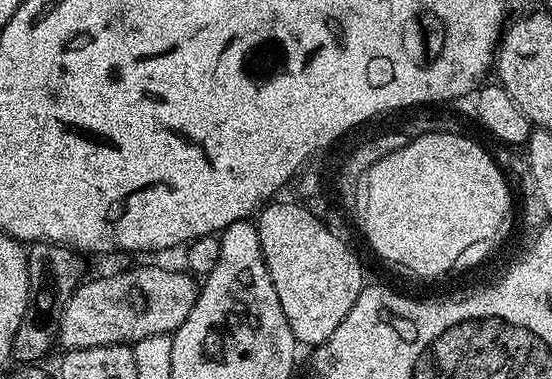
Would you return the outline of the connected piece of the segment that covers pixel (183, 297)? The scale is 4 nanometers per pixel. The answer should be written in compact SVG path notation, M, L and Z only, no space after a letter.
M130 268L127 272L118 272L115 276L104 277L103 280L87 279L79 284L78 289L62 304L62 317L58 319L57 343L63 344L63 349L66 350L105 344L133 346L149 336L172 334L182 325L184 318L188 318L200 291L195 277L182 272L173 272L170 268Z

